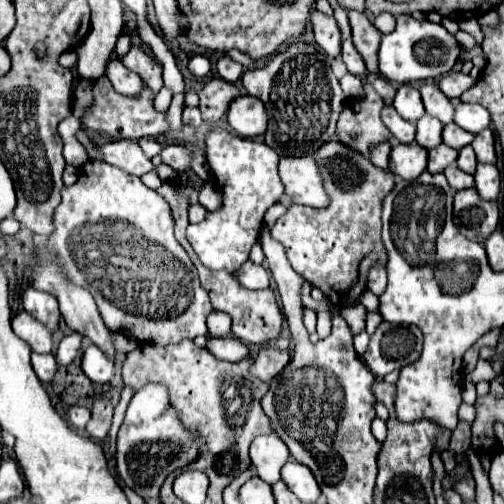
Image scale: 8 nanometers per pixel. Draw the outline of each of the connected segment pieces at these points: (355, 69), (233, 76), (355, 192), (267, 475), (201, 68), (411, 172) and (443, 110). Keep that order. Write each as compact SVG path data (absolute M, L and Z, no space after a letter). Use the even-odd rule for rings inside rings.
M345 40L345 42L343 42L341 56L343 56L343 62L345 62L345 66L347 66L347 70L349 70L351 74L355 74L355 76L363 76L363 74L367 72L365 62L363 62L361 54L355 50L355 46L353 46L351 40Z
M221 56L219 58L219 62L217 62L217 72L219 72L219 76L223 78L223 80L227 80L227 82L237 82L239 78L241 78L241 74L243 74L243 66L241 64L237 64L235 60L231 60L231 56Z
M329 140L315 152L315 162L329 196L327 208L293 204L271 228L271 236L283 244L289 264L311 286L319 288L337 308L355 304L367 290L369 270L387 262L381 240L381 204L393 190L395 176L377 168L369 158L341 140Z
M263 434L251 442L251 460L257 476L267 484L281 478L281 468L289 460L289 448L277 434Z
M195 54L191 60L189 60L189 72L197 78L205 78L209 72L211 72L211 62L203 56L203 54Z
M415 142L395 144L389 156L389 168L403 180L415 180L427 168L427 150Z
M425 82L419 90L421 90L421 98L423 98L427 114L439 118L441 124L453 122L455 106L453 106L453 102L447 96L443 96L443 92L439 92L435 82Z

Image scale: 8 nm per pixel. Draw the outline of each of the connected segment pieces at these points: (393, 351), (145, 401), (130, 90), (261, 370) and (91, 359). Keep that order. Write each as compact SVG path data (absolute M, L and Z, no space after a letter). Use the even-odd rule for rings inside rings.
M381 322L375 334L371 336L363 360L375 376L383 378L393 370L399 370L415 362L421 356L421 346L423 346L423 334L415 324L393 326Z
M161 384L143 386L129 402L125 420L117 434L117 472L127 488L135 490L141 498L159 500L159 490L165 478L195 460L203 438L187 432L179 418L175 418L175 408L167 400L167 388Z
M117 58L107 64L105 76L111 80L113 88L123 96L139 96L145 90L145 82L141 80L141 76L125 68L123 62Z
M265 346L255 356L251 372L261 378L263 382L271 382L289 362L289 352L279 352L273 346Z
M93 344L85 346L83 350L83 358L81 358L81 368L85 372L85 376L91 380L91 382L97 382L97 384L105 384L113 378L115 374L115 364L111 358L103 356L103 352L99 348L95 348Z

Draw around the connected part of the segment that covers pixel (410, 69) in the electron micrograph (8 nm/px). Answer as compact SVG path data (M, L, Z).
M399 14L397 28L391 34L385 34L381 40L379 70L387 80L399 84L437 78L451 72L459 58L459 50L459 42L441 24L433 24L429 20L415 20L411 14Z

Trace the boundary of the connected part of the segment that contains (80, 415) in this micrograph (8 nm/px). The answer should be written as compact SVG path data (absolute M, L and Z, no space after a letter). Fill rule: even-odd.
M73 406L71 410L69 410L69 420L71 420L71 424L77 428L77 430L85 430L85 424L89 422L89 418L91 418L91 410L89 408L83 408L83 406Z

